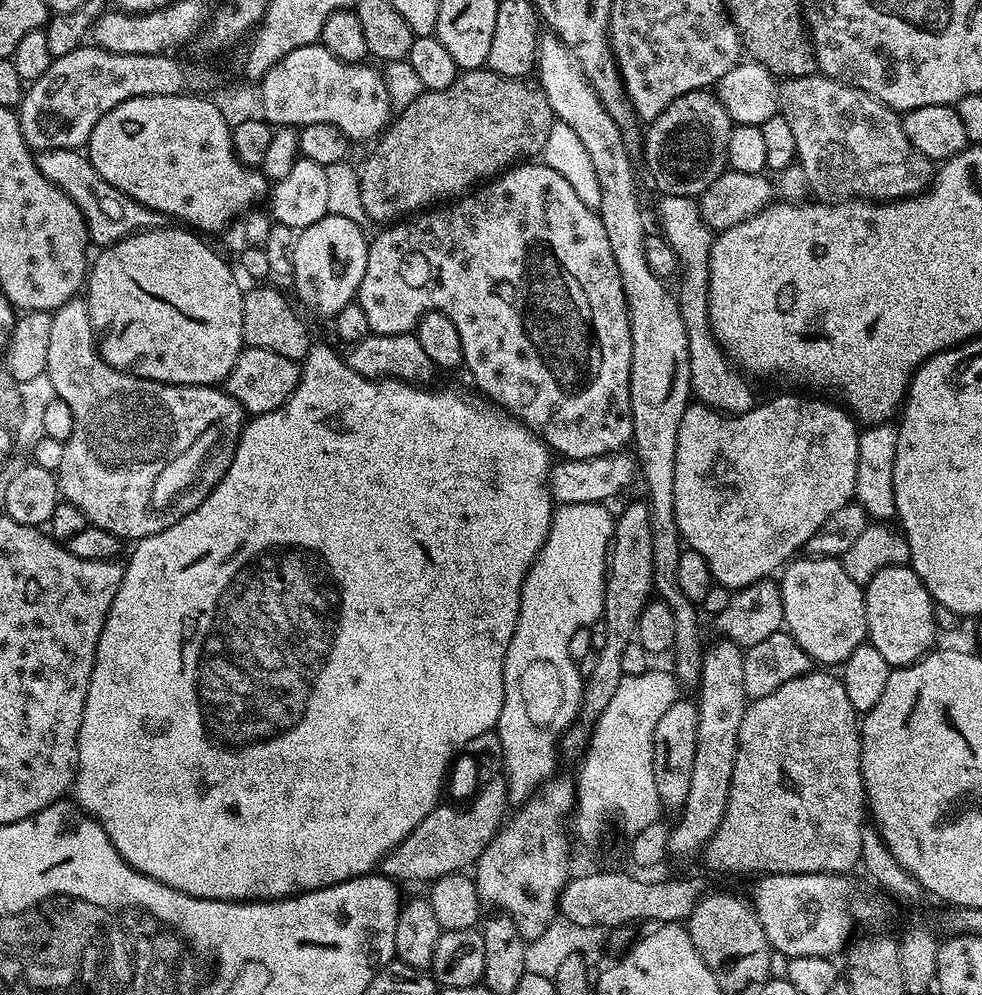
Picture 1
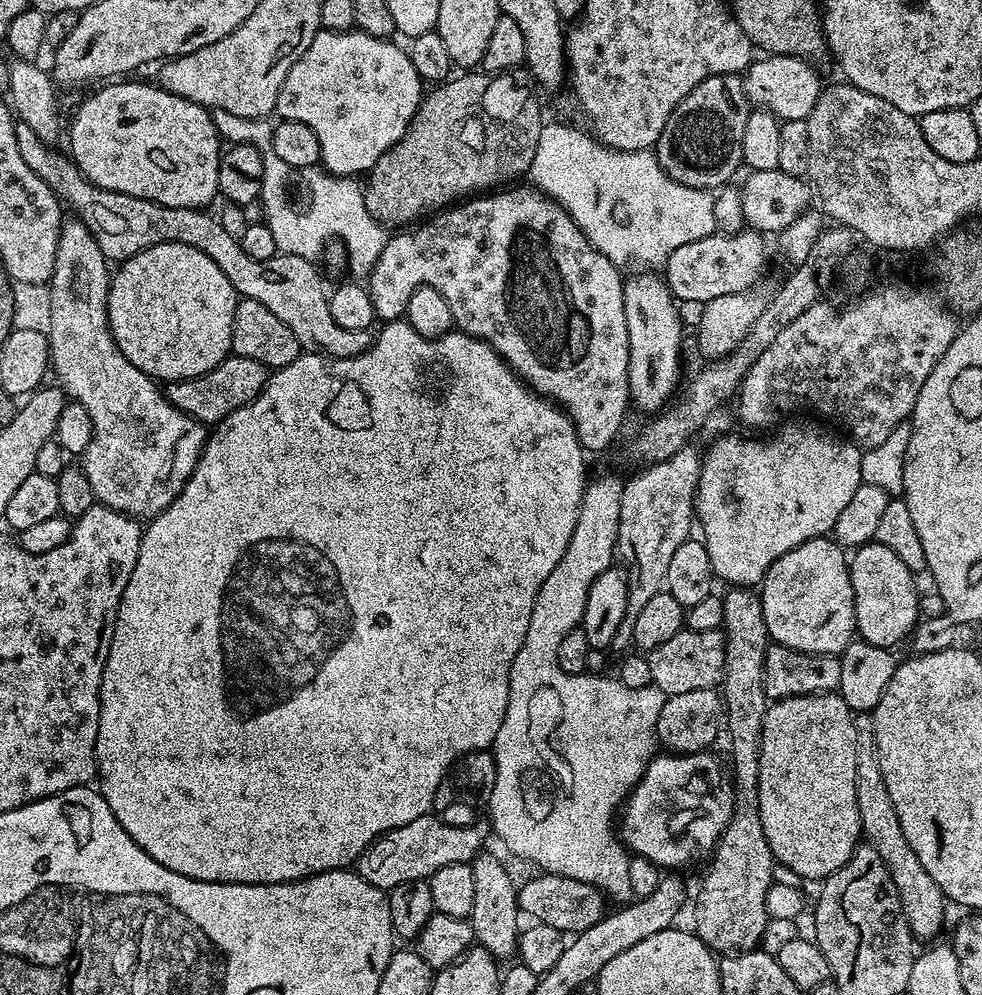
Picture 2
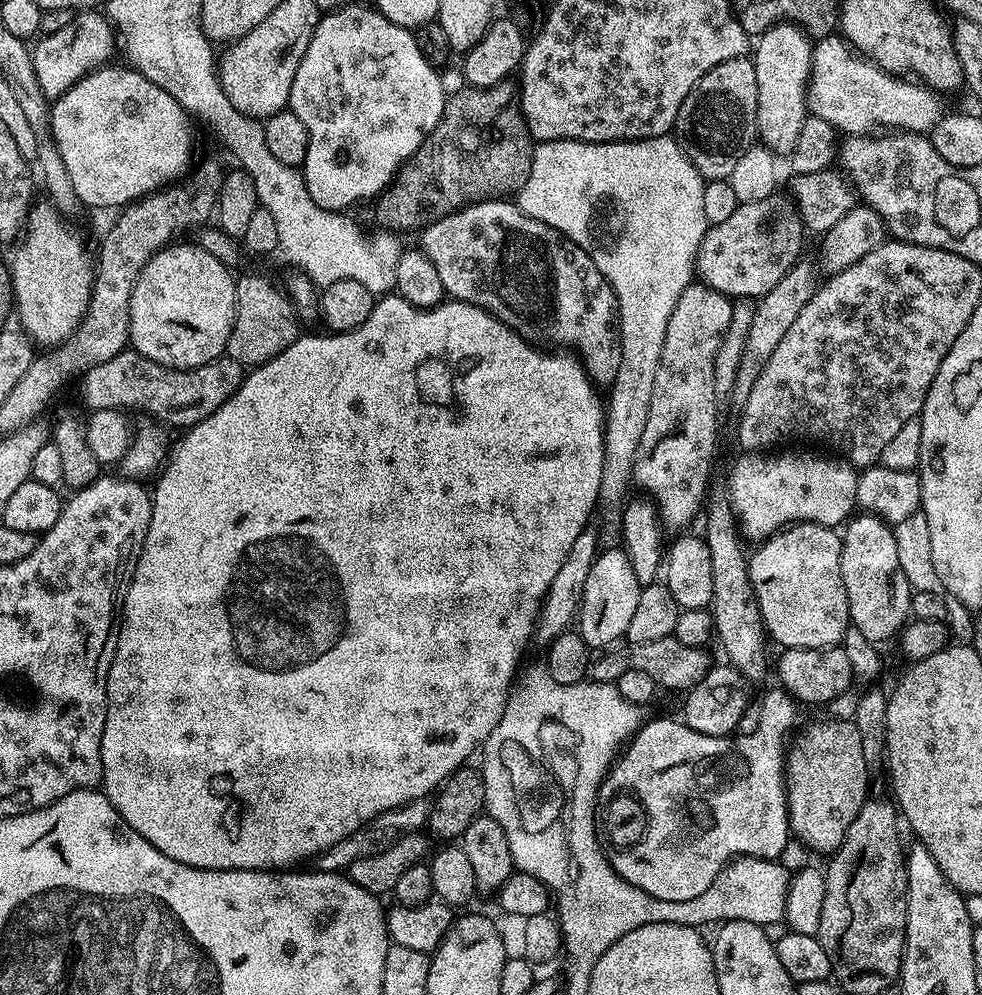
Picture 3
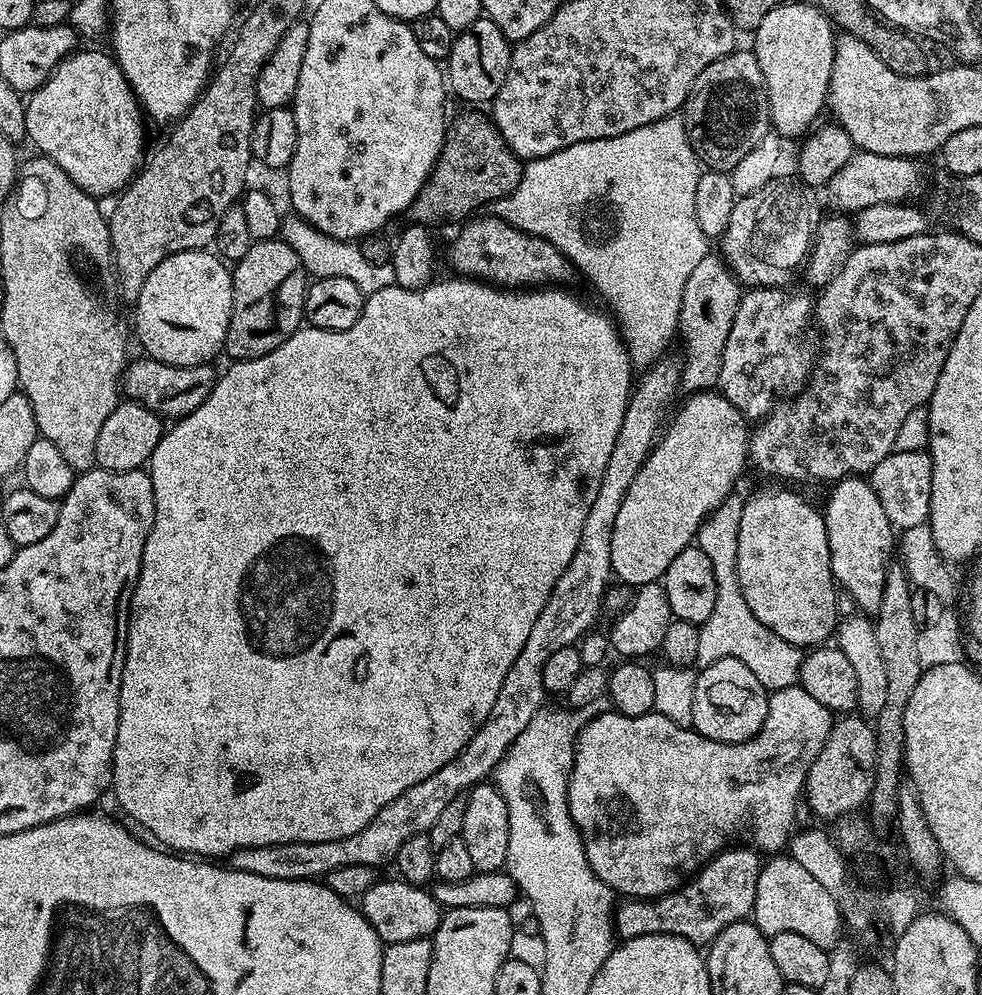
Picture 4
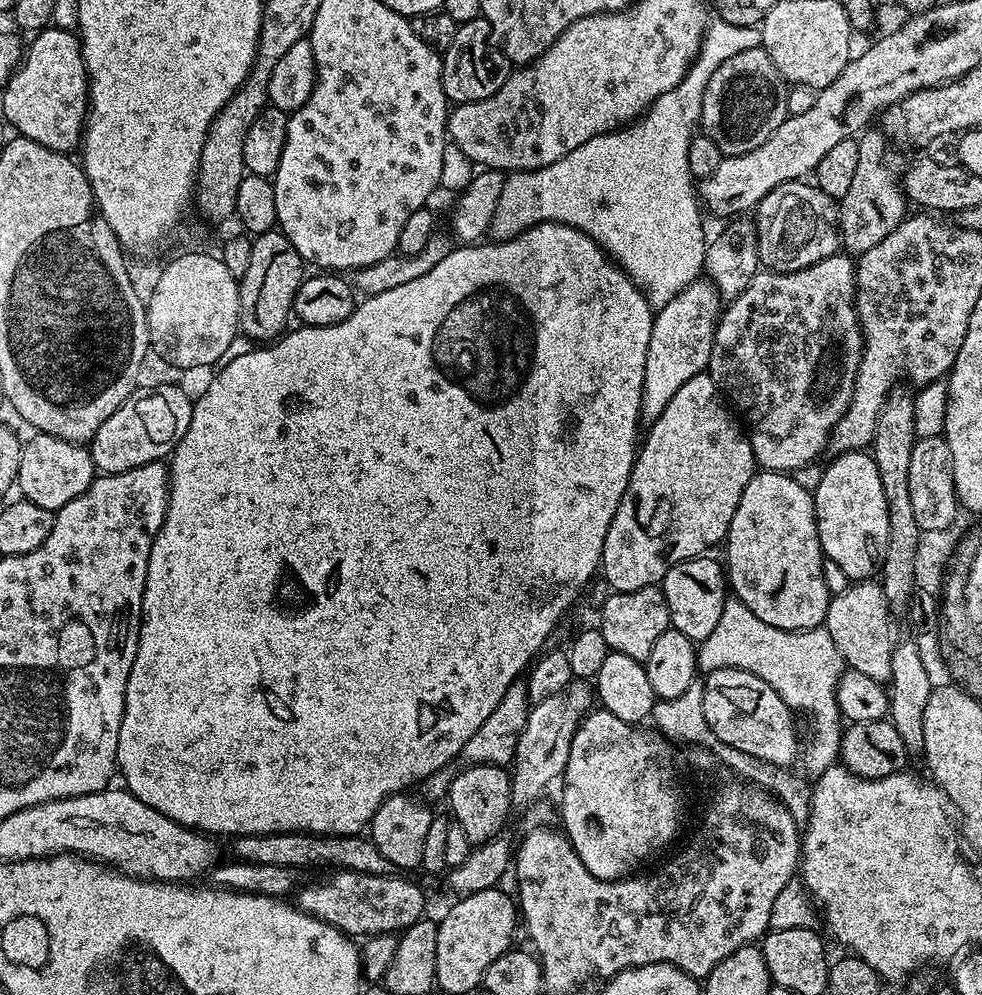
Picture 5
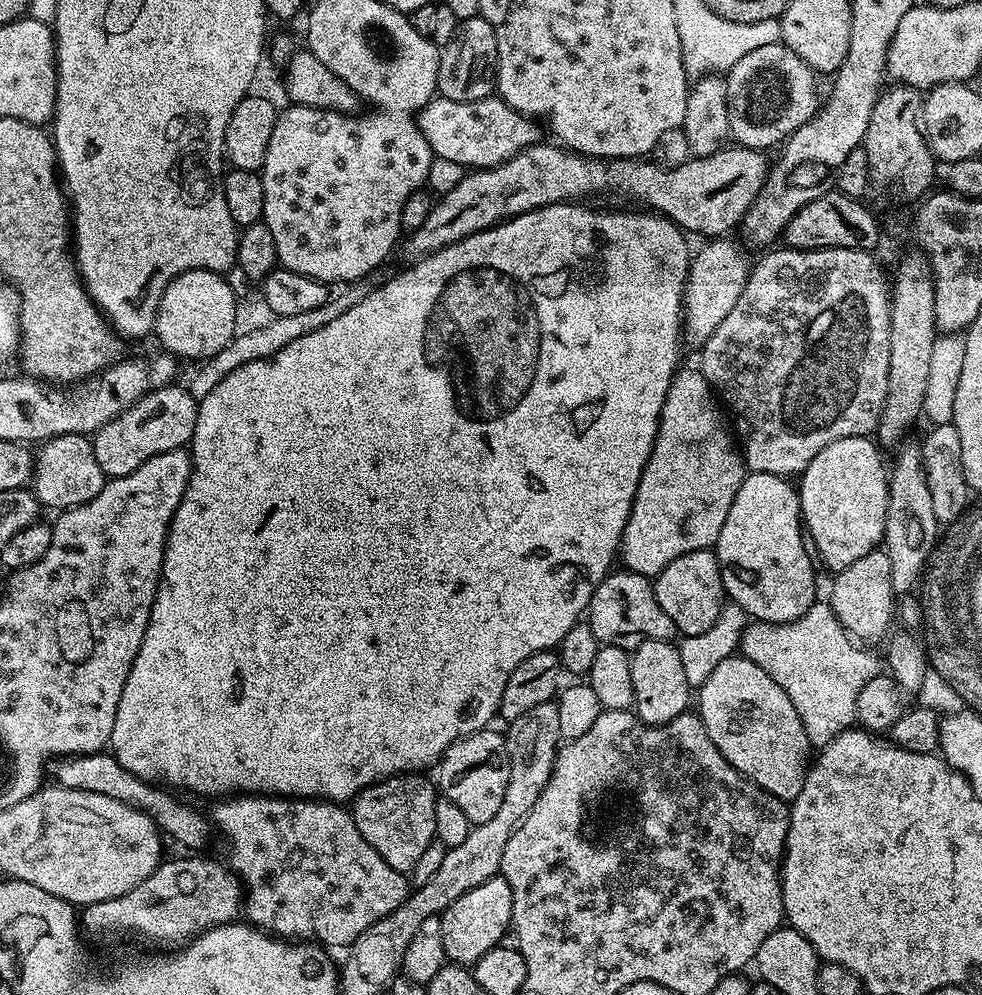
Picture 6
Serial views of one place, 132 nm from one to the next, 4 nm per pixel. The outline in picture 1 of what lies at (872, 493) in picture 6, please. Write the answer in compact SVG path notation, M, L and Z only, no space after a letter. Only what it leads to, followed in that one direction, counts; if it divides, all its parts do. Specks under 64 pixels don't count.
M892 564L879 569L864 588L867 639L890 666L912 664L933 647L938 637L934 601L911 566Z

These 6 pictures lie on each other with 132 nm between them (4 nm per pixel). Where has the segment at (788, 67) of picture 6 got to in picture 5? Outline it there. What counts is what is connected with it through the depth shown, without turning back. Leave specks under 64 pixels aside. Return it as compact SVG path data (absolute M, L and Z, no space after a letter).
M763 46L742 50L734 58L726 58L710 82L706 82L706 94L702 94L702 114L698 118L703 135L708 136L723 156L746 154L758 150L778 126L790 114L788 108L789 85L783 74L770 62Z

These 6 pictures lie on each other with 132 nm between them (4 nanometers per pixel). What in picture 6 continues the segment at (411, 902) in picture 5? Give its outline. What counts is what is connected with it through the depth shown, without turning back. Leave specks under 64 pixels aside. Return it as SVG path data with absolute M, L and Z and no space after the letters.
M233 794L217 799L213 804L216 805L212 808L212 816L210 812L211 823L215 827L217 824L221 834L228 839L226 863L240 879L244 890L243 915L247 923L262 932L275 934L289 942L315 942L329 949L344 950L356 941L358 934L374 926L374 922L398 910L409 894L409 877L382 862L382 854L378 854L362 834L358 834L351 811L339 803Z

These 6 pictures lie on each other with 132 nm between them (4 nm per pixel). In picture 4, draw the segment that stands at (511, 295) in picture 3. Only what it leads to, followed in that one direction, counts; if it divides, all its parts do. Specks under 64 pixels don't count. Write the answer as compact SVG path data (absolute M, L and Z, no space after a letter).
M495 214L479 216L463 225L465 228L457 234L448 252L461 277L503 286L508 290L516 290L521 286L556 286L564 282L560 280L567 278L570 261L550 242L510 226Z

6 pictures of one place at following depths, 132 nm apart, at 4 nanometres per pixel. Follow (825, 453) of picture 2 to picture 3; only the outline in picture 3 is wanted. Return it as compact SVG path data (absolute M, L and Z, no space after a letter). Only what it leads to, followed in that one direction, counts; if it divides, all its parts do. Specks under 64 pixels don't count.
M763 451L740 454L732 473L726 476L728 502L732 505L739 535L745 541L763 542L785 526L805 522L836 528L853 515L858 472L847 460L835 455L815 456L812 452L768 455L772 454Z

